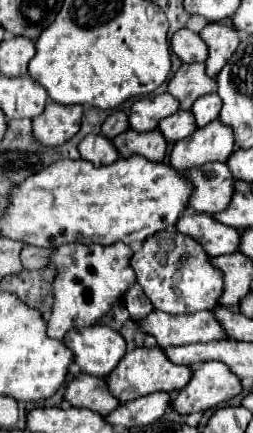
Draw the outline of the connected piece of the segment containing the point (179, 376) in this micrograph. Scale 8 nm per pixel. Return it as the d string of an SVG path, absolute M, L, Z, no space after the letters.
M138 347L130 353L126 353L122 357L122 361L118 363L118 367L114 369L114 373L104 377L110 393L120 401L132 401L136 397L154 393L154 391L164 391L164 393L174 393L178 389L182 389L182 385L186 385L186 381L190 381L190 367L182 367L182 365L172 365L164 351L160 347L156 349L146 349L146 347Z

